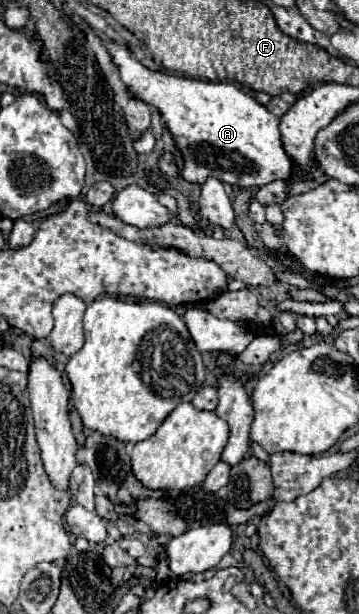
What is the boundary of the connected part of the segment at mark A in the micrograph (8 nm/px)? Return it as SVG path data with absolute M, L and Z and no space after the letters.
M103 40L103 44L129 92L159 110L161 120L173 134L177 150L183 154L183 180L203 184L207 178L217 178L233 186L255 188L293 176L293 160L281 144L279 118L253 96L241 92L231 82L195 80L149 70L135 58L129 46L111 40Z

